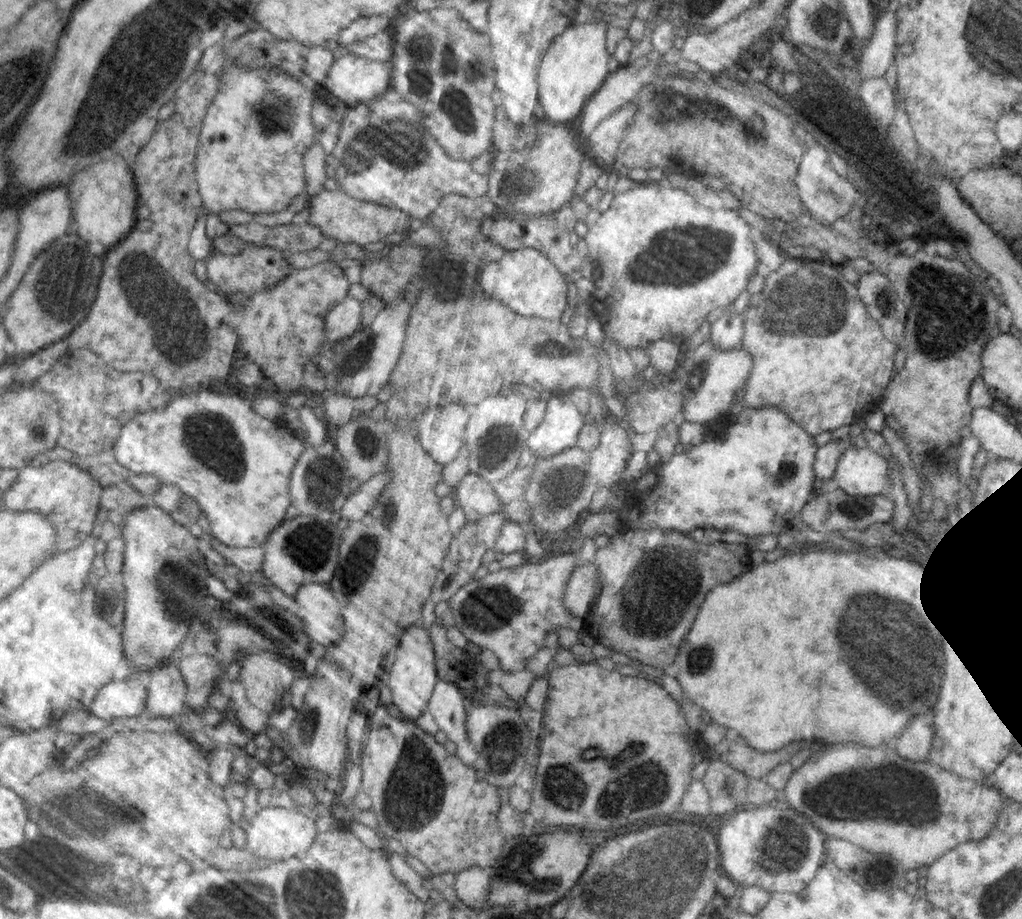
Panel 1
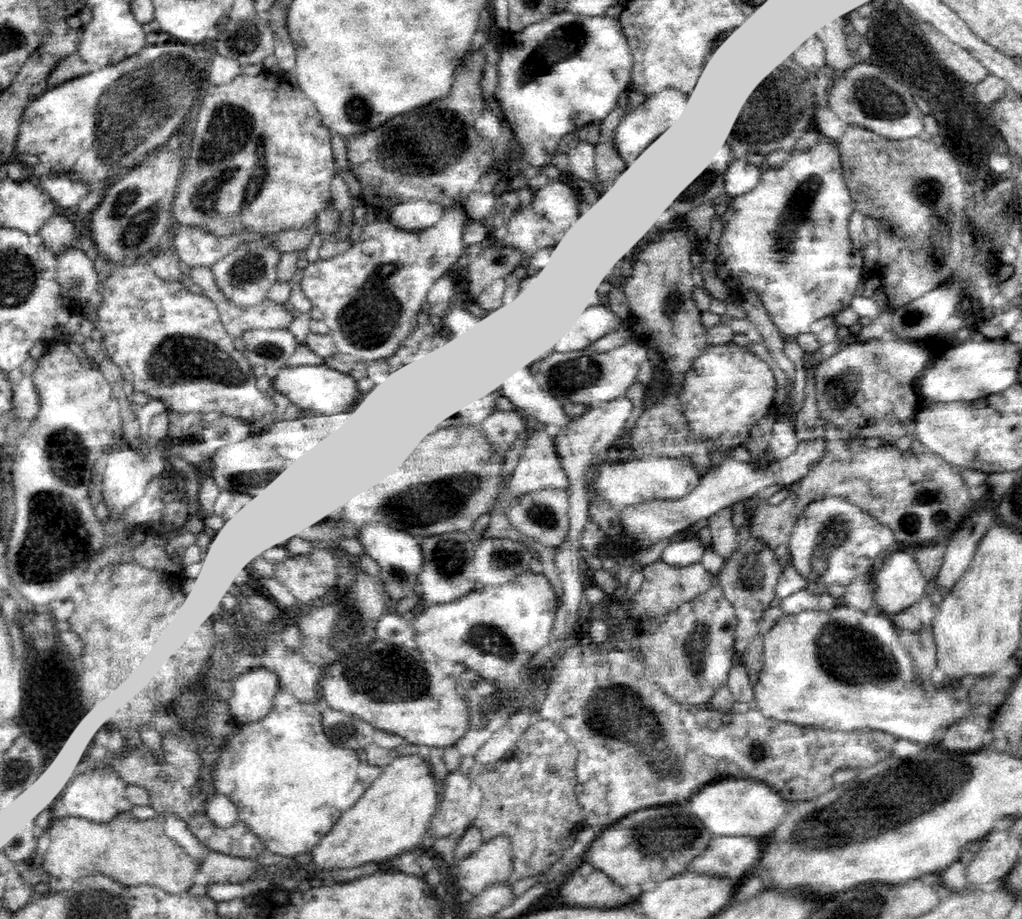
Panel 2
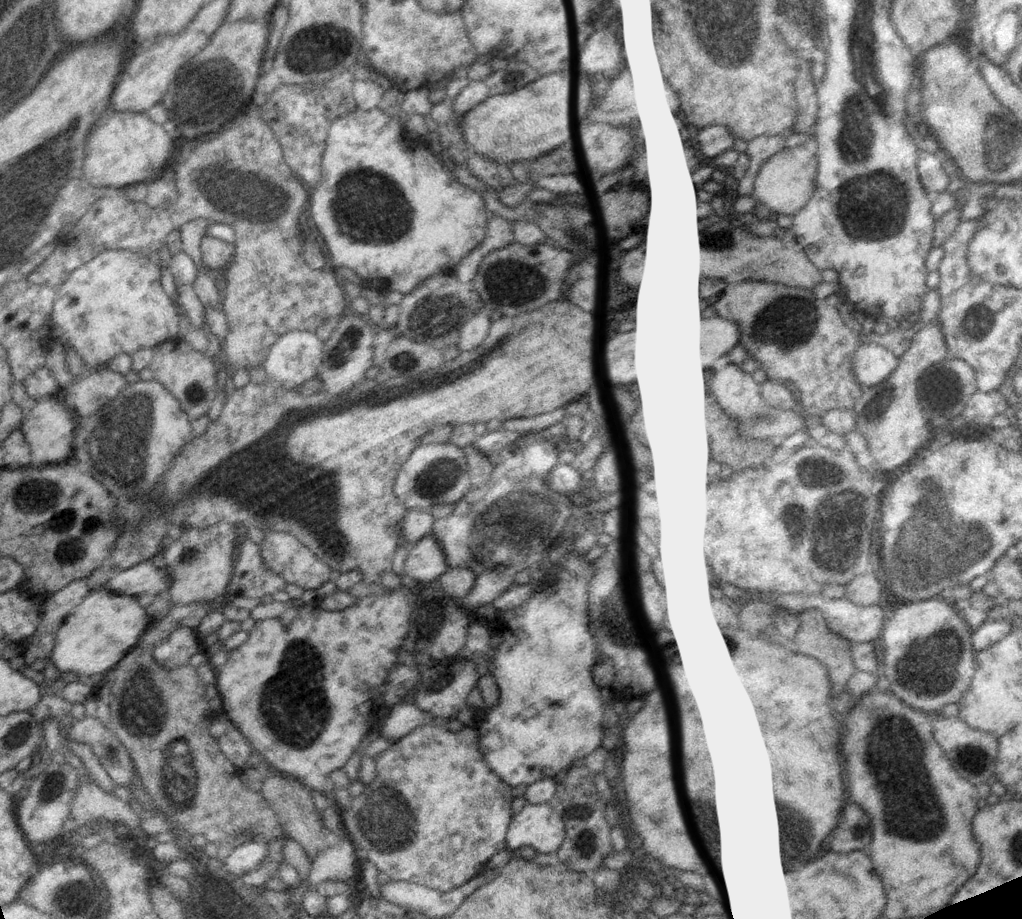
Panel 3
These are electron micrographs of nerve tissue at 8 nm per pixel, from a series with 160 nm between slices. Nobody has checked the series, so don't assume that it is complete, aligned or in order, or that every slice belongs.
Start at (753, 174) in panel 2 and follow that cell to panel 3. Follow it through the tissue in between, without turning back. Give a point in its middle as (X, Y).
(405, 716)

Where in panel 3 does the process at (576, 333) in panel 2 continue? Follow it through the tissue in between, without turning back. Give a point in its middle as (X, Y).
(424, 564)

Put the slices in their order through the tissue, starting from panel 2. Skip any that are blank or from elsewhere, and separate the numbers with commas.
2, 1, 3

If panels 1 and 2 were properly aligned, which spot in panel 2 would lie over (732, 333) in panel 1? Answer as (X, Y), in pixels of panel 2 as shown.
(718, 173)

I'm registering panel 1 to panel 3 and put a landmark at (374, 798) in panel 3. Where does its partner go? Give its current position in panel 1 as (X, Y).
(780, 306)

